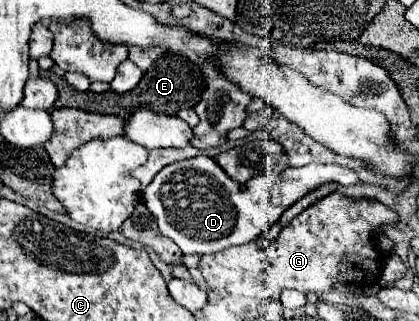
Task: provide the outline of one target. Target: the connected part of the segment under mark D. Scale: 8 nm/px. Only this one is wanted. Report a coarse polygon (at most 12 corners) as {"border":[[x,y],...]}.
{"border":[[209,156],[165,166],[141,202],[183,254],[257,240],[353,170],[313,162],[231,180]]}

